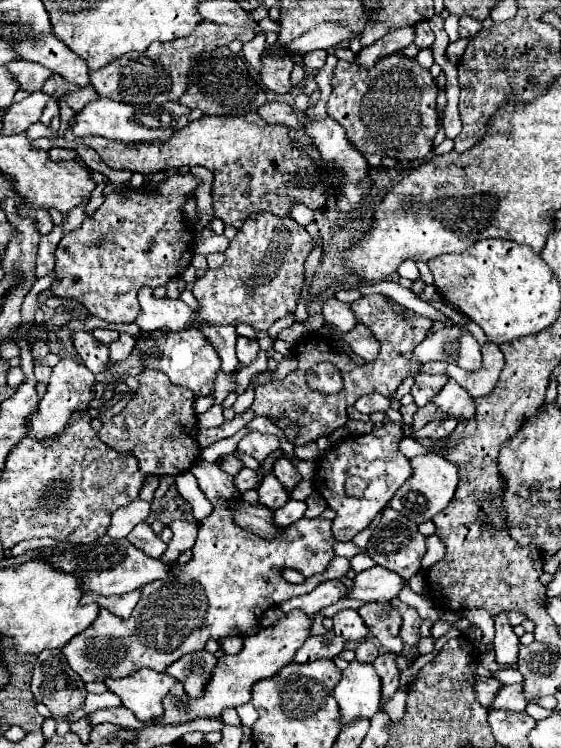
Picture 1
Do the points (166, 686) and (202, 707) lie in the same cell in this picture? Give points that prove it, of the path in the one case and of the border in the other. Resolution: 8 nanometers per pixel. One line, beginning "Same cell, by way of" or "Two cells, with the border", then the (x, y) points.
Two cells, with the border (157, 724), (163, 717), (163, 702), (166, 697), (172, 697), (180, 709), (188, 709), (189, 702)

